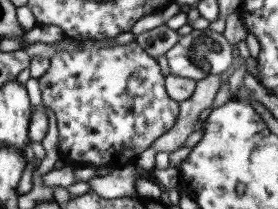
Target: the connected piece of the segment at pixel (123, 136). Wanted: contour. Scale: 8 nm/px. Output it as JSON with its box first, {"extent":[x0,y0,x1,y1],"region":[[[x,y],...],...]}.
{"extent":[37,40,179,170],"region":[[[134,40],[126,45],[114,45],[112,47],[93,47],[92,49],[70,49],[56,51],[49,56],[49,66],[37,79],[42,96],[42,106],[52,111],[56,118],[56,129],[58,130],[58,156],[61,161],[70,166],[106,166],[110,170],[116,170],[124,165],[134,164],[134,161],[145,149],[154,144],[154,140],[166,134],[176,122],[179,113],[179,103],[169,99],[164,89],[165,77],[162,76],[155,58],[150,57]]]}

